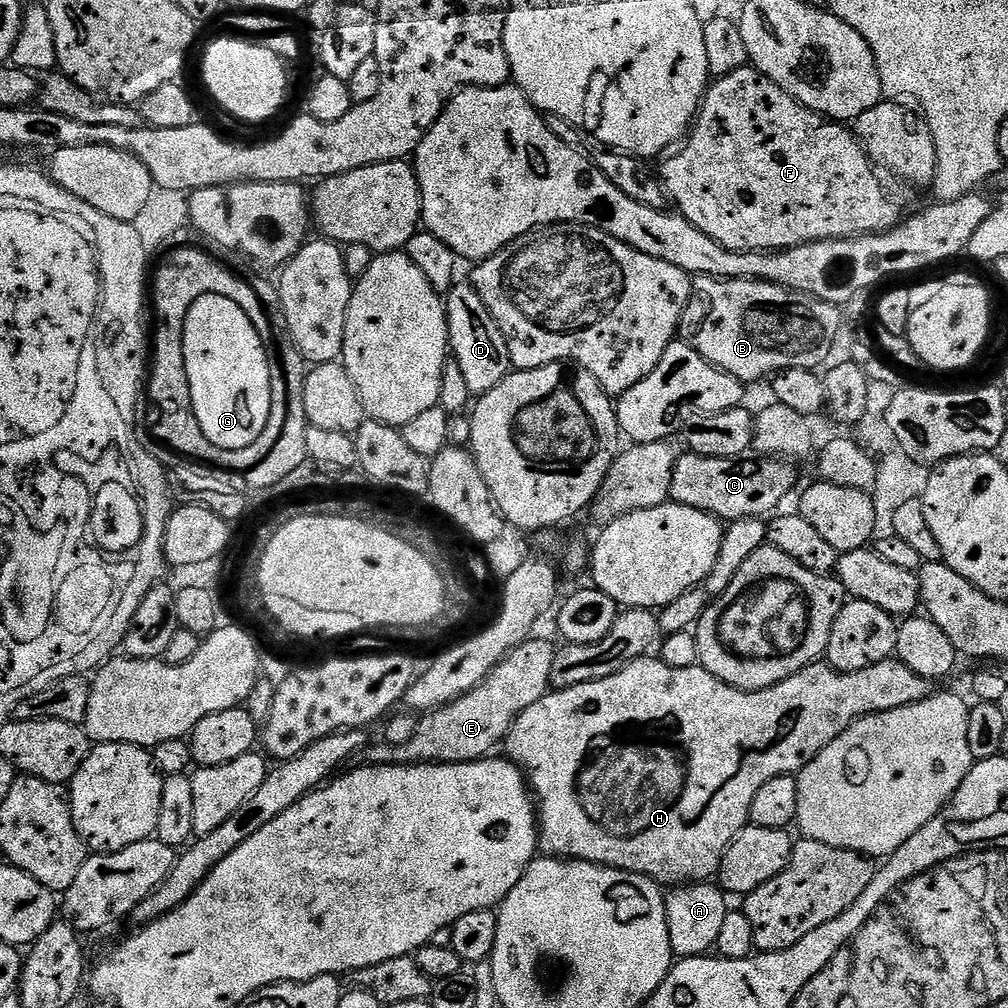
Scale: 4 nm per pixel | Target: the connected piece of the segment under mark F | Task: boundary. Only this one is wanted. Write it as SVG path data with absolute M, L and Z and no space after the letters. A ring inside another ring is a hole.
M751 66L739 68L737 72L731 72L729 76L721 76L709 87L682 147L676 151L673 151L663 161L665 164L661 166L660 173L658 173L667 199L671 203L673 200L676 203L675 211L679 215L685 216L694 226L698 226L698 230L702 230L702 234L710 234L710 238L714 238L714 242L735 252L776 252L780 248L793 248L815 240L840 240L843 236L863 236L874 232L887 232L888 229L895 228L902 219L899 206L884 193L884 188L880 185L879 178L876 177L877 169L874 167L874 162L864 151L863 144L856 139L855 131L843 123L822 117L814 110L802 106L802 102L798 102L790 94L786 94L786 90L782 90L782 86L770 82L770 78L766 78Z

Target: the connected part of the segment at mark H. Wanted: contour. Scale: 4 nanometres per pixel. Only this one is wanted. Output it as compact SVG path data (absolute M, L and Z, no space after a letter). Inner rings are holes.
M652 654L639 656L630 662L618 674L610 674L610 678L602 678L594 682L586 682L582 686L570 686L559 690L549 691L530 710L522 710L522 714L508 731L508 737L502 748L507 759L520 765L529 789L535 794L538 803L538 844L544 848L549 857L567 858L569 860L586 860L591 864L605 864L607 868L621 868L627 872L637 872L648 876L661 886L679 886L689 882L708 882L719 873L722 854L730 846L730 842L749 823L750 802L754 802L754 794L770 778L785 774L799 773L800 769L813 758L838 734L842 734L855 720L863 716L872 716L875 712L894 710L902 706L910 706L919 700L925 700L933 695L934 684L927 676L919 676L910 666L895 658L883 660L874 666L866 666L866 670L839 672L827 662L808 664L799 672L766 690L744 692L741 688L730 686L705 668L675 668L666 666Z

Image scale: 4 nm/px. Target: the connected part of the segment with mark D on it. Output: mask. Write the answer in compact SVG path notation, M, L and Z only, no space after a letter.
M460 282L446 296L448 313L448 342L451 355L462 366L462 374L466 374L466 386L470 386L473 397L479 398L484 393L494 390L508 377L512 368L512 359L506 338L494 322L494 314L482 302L478 290L471 283Z

